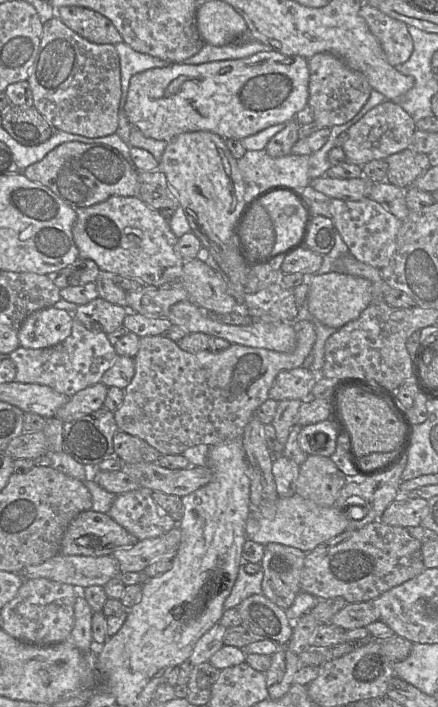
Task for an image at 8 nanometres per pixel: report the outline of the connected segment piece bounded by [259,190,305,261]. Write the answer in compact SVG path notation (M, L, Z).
M285 190L271 192L259 203L268 212L275 232L270 261L272 257L283 255L297 244L305 221L305 211L295 196Z

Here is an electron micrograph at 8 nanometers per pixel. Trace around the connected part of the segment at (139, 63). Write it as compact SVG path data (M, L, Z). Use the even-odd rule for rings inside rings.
M124 42L114 46L120 59L121 100L126 100L129 82L134 74L171 64L149 54L137 52Z

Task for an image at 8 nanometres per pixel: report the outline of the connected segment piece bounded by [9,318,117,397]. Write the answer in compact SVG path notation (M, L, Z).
M75 318L71 334L62 342L38 349L19 346L9 354L16 366L15 382L47 385L68 397L101 382L103 374L112 366L116 357L114 346L105 332L98 328L89 328Z

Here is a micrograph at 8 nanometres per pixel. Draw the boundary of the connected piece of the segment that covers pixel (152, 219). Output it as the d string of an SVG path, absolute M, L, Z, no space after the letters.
M111 196L103 202L94 204L90 207L75 209L77 219L73 226L73 239L79 252L78 260L93 260L102 272L109 272L118 274L125 278L131 278L141 282L144 285L167 285L181 280L183 272L184 260L178 252L178 238L171 231L169 222L163 218L158 210L155 210L144 203L139 197L136 196Z

